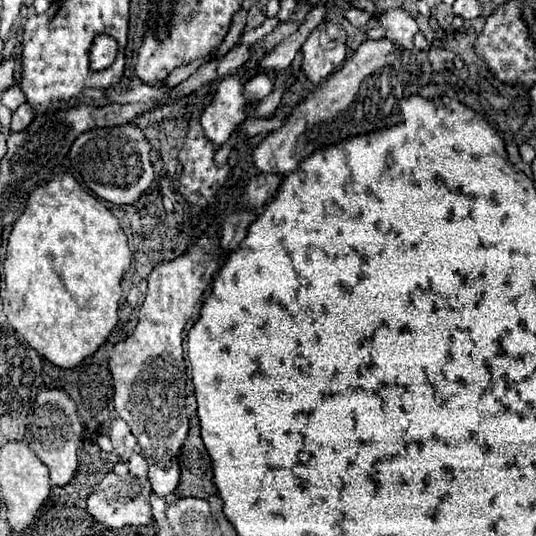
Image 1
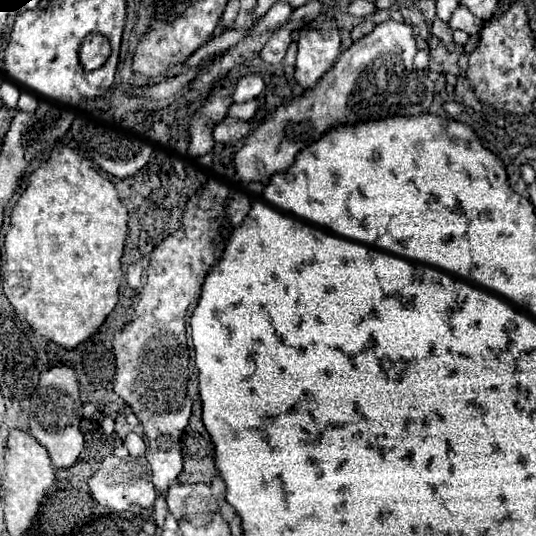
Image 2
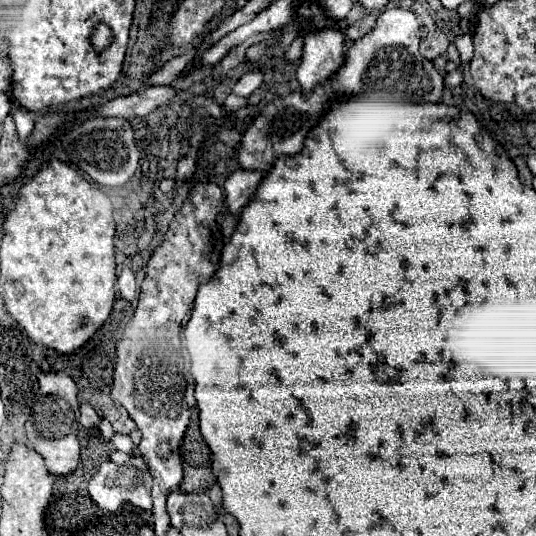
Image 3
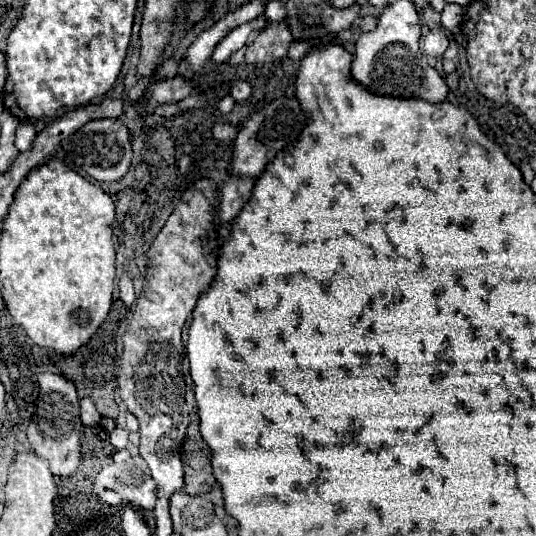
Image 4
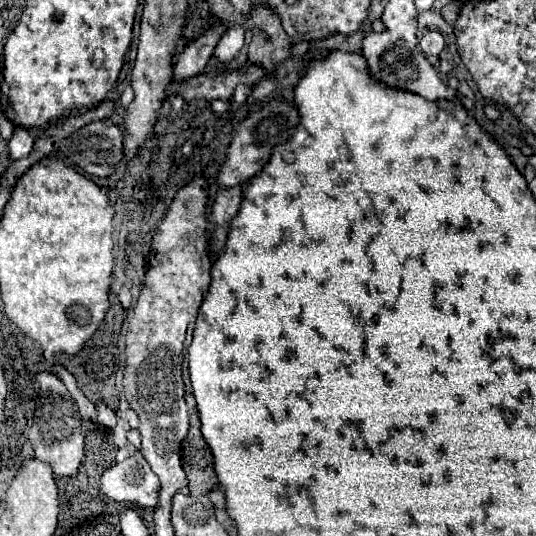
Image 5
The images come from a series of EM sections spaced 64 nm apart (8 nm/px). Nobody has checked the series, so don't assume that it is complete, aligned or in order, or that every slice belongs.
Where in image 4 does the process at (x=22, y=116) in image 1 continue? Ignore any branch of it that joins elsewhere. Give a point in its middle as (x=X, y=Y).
(x=26, y=133)

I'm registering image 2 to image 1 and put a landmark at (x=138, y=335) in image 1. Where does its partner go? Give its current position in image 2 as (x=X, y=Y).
(x=141, y=314)

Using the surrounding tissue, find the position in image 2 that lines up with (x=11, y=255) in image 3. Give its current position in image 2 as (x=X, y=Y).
(x=16, y=247)

